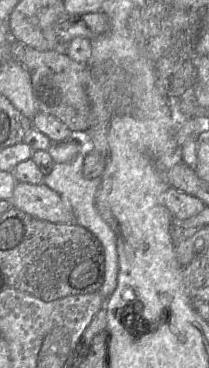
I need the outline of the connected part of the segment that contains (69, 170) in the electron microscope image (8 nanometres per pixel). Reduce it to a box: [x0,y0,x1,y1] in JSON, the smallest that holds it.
[43,149,119,299]

